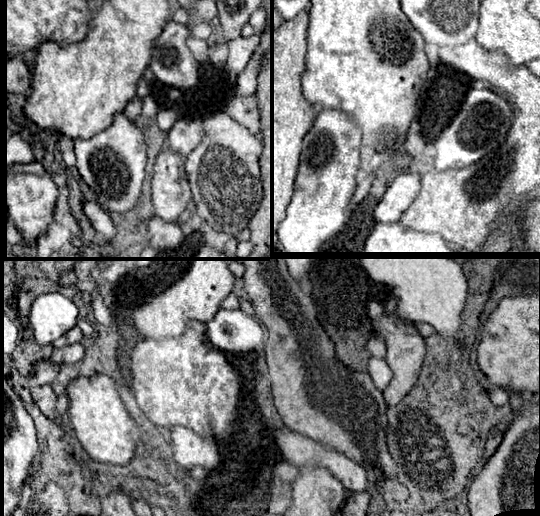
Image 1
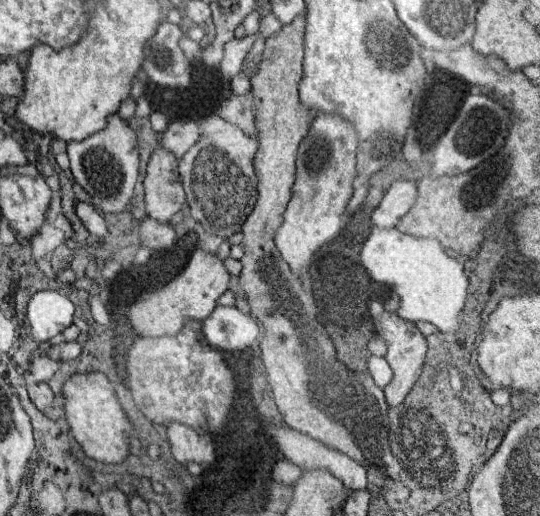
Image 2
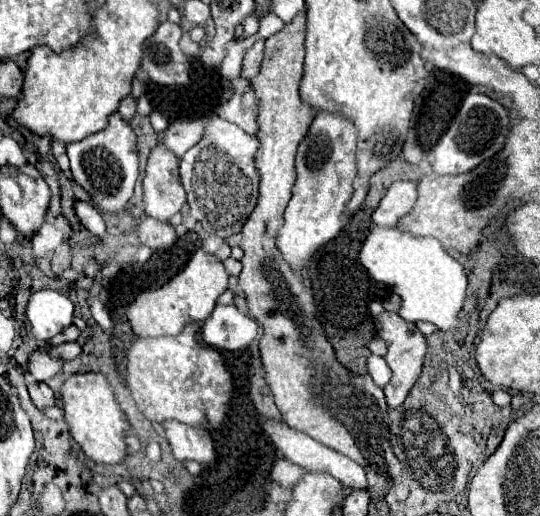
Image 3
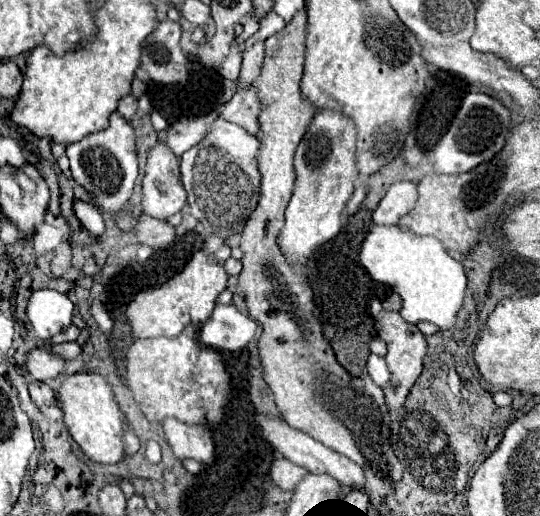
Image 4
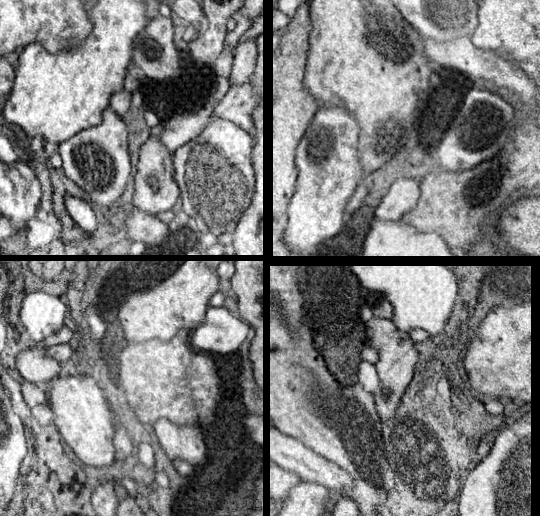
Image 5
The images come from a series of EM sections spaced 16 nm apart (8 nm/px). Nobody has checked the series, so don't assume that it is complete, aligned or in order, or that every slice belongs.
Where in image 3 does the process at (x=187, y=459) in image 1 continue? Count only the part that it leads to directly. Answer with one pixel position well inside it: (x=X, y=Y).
(x=188, y=444)

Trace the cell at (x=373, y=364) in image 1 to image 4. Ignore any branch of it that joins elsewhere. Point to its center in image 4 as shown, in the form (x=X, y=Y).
(x=378, y=370)

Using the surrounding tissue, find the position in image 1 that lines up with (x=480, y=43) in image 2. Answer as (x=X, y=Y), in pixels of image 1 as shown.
(x=483, y=37)

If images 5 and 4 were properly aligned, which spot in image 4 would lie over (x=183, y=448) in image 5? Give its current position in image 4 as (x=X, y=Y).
(x=190, y=445)

